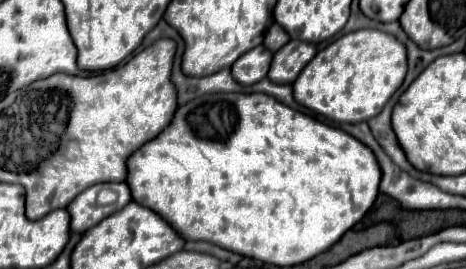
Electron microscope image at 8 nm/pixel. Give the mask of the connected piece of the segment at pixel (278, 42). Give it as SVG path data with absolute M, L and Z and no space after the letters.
M272 23L272 25L268 27L268 31L266 31L264 47L266 47L266 49L270 49L270 51L274 53L274 51L278 51L280 47L284 47L288 41L290 41L288 33L286 33L278 23Z

